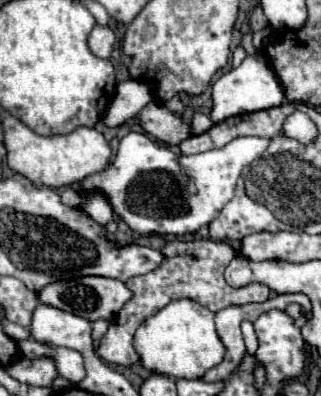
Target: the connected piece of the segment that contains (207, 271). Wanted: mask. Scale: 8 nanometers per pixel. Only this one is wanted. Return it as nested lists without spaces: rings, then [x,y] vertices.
[[[201,239],[201,241],[191,241],[191,243],[179,243],[171,241],[163,247],[165,261],[157,271],[151,271],[141,277],[133,277],[127,281],[127,287],[133,291],[133,299],[125,303],[125,307],[119,311],[117,319],[109,323],[107,333],[101,339],[101,345],[97,349],[97,355],[111,365],[123,365],[129,367],[139,361],[139,355],[133,349],[133,335],[137,327],[151,315],[155,315],[159,309],[163,309],[167,303],[175,299],[193,299],[203,307],[209,307],[209,311],[219,311],[229,305],[247,305],[247,303],[263,303],[269,299],[269,287],[261,283],[251,283],[247,287],[233,289],[225,283],[223,279],[223,269],[237,255],[237,251],[223,243],[223,241],[211,241],[211,239]]]

